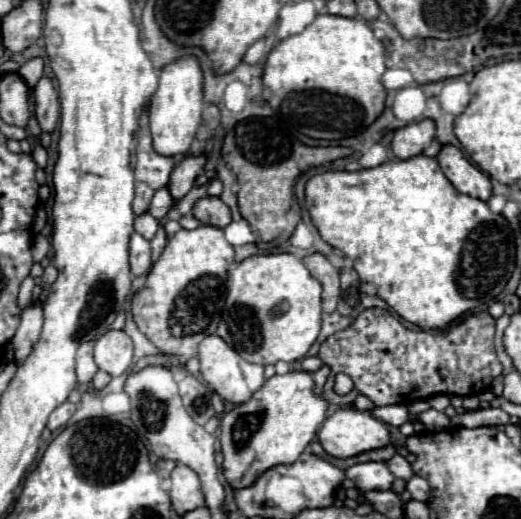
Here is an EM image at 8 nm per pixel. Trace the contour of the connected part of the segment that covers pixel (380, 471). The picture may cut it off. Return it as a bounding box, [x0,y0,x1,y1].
[346,462,394,492]

